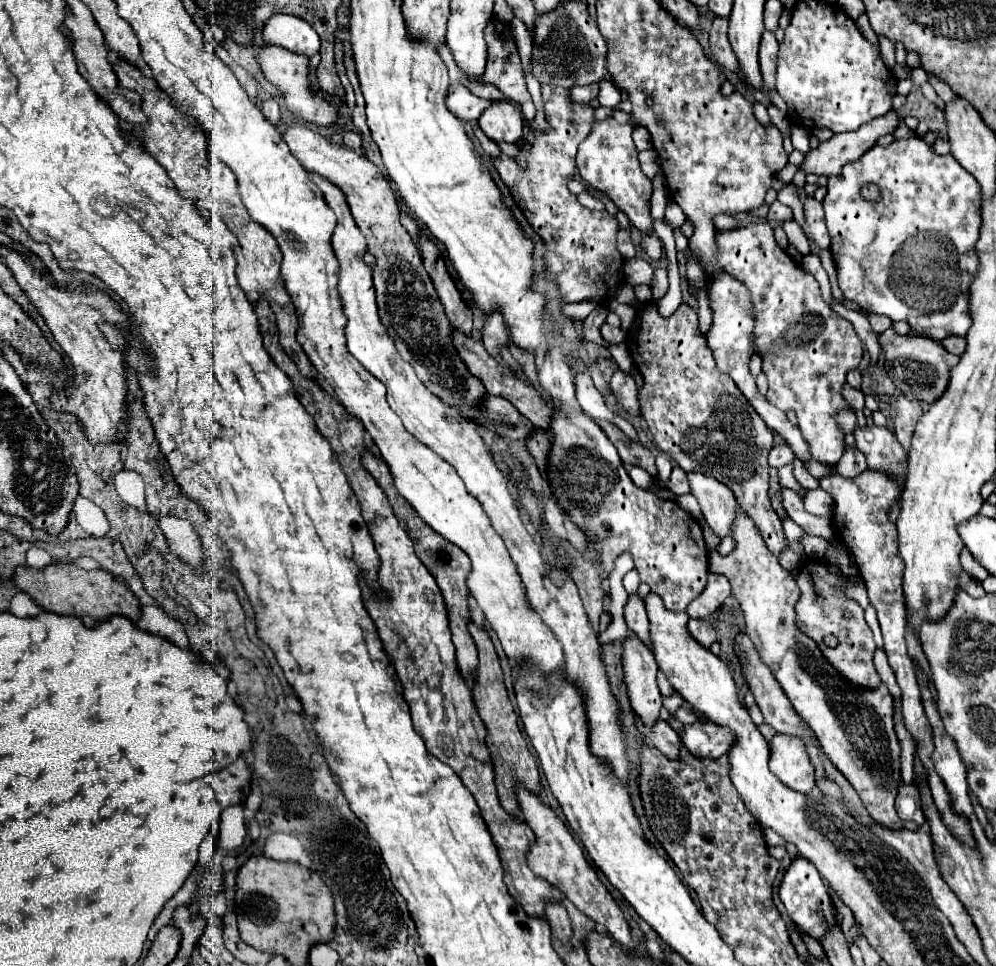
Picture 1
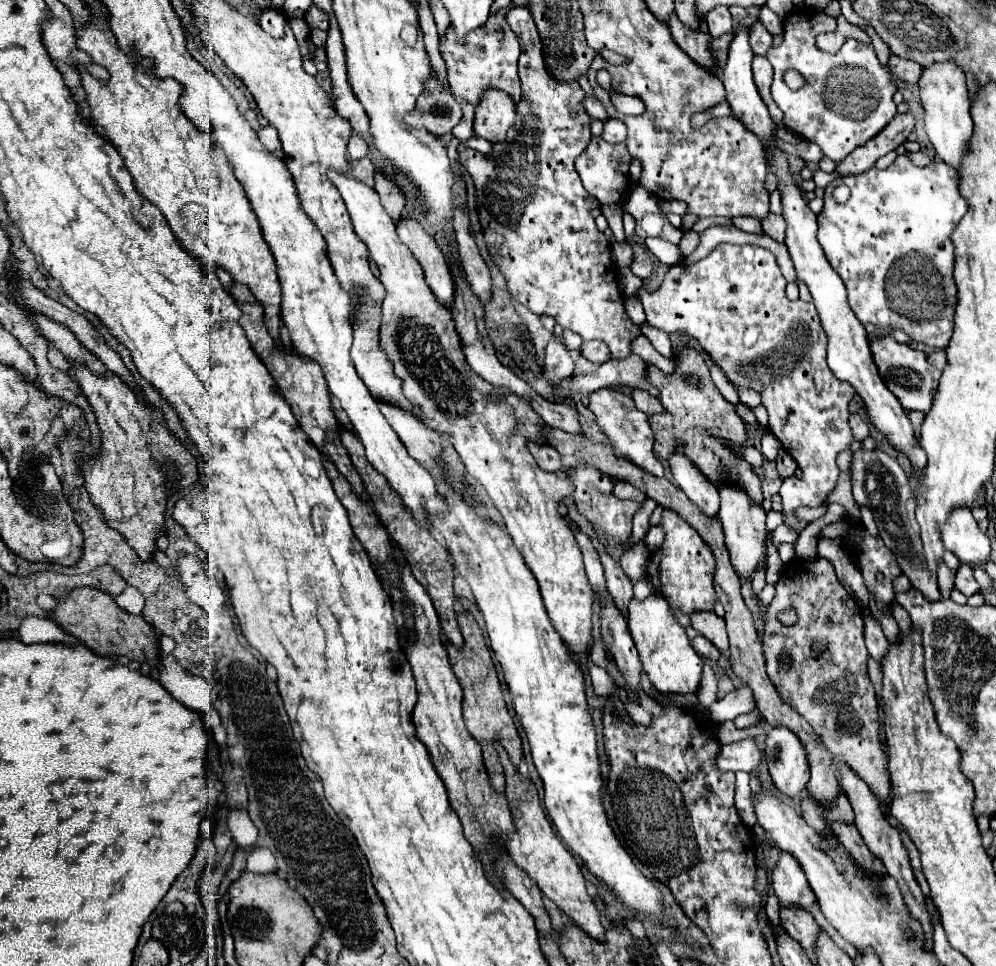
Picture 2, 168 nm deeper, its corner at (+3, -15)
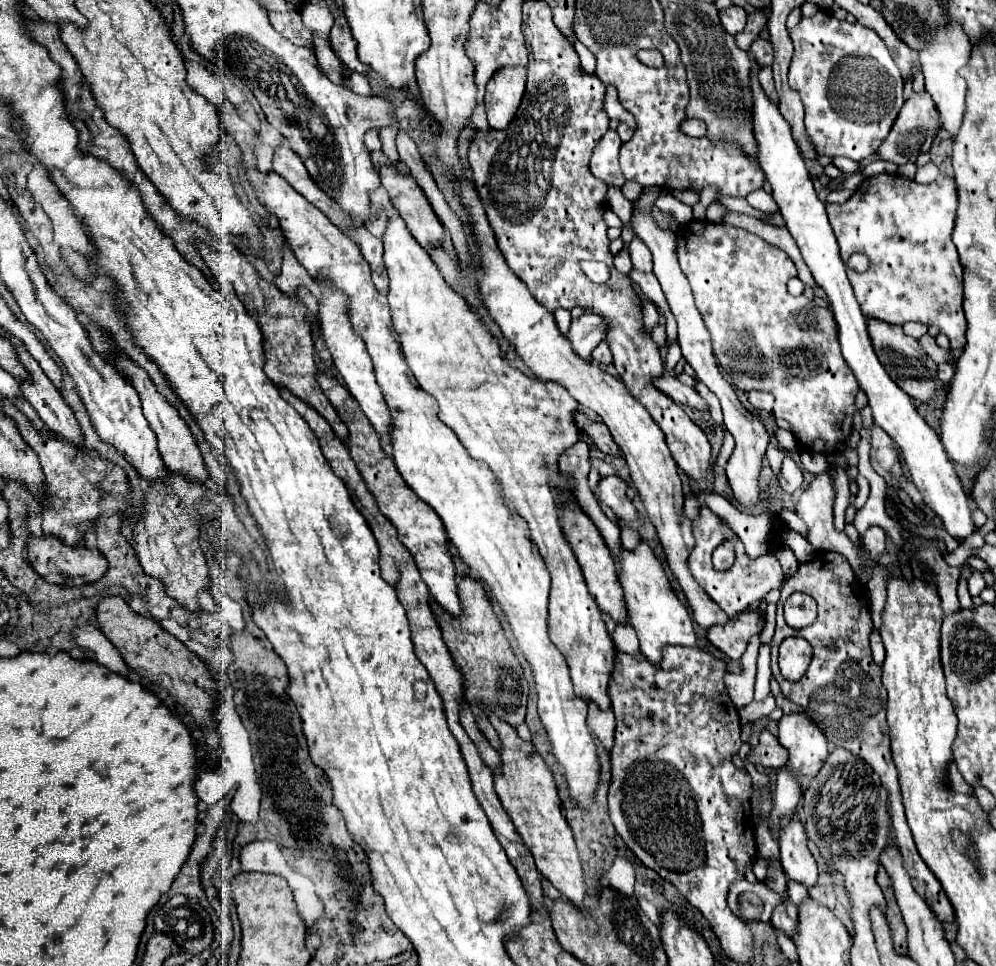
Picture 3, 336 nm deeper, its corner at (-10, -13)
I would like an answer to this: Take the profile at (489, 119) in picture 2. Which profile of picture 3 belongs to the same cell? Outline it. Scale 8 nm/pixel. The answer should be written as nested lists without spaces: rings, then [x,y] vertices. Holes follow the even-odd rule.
[[[504,68],[492,76],[486,90],[486,114],[490,128],[504,130],[516,116],[526,90],[526,70]]]

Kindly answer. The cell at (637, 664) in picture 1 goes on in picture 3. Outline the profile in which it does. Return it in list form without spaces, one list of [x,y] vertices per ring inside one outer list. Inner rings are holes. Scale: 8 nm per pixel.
[[[576,506],[576,510],[572,510],[572,514],[568,514],[568,518],[564,518],[564,530],[568,530],[568,542],[582,566],[588,590],[590,590],[592,598],[596,600],[596,604],[600,606],[600,610],[606,612],[616,624],[628,624],[628,608],[624,604],[624,590],[618,582],[616,562],[612,560],[610,550],[604,546],[600,532],[596,530],[596,526],[592,526],[592,520],[586,518],[586,514],[580,510],[580,506]]]

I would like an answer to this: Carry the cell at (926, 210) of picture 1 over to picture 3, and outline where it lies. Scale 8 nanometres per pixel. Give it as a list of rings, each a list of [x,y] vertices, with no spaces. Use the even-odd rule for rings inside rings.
[[[876,174],[870,182],[858,188],[844,204],[826,204],[830,224],[834,228],[842,262],[848,264],[850,256],[862,252],[870,258],[866,272],[854,272],[848,268],[854,294],[868,318],[876,318],[888,324],[904,324],[908,320],[926,326],[938,326],[942,334],[950,338],[950,348],[960,350],[966,342],[966,318],[962,310],[962,266],[952,242],[952,230],[956,224],[958,188],[954,178],[942,174],[930,184],[920,184],[900,174]]]

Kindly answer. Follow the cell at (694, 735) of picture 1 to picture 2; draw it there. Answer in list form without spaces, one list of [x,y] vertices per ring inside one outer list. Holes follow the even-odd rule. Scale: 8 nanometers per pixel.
[[[745,738],[745,740],[739,740],[735,744],[721,748],[717,756],[717,768],[721,772],[729,772],[729,770],[731,772],[737,772],[737,770],[753,772],[759,768],[761,758],[763,758],[763,752],[757,748],[755,740]]]

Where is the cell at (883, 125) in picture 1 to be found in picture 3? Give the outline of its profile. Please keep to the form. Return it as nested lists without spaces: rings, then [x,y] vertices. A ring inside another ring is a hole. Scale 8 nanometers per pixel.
[[[912,94],[906,104],[902,106],[888,138],[880,144],[876,158],[886,160],[886,162],[894,162],[894,164],[906,164],[906,162],[914,162],[918,158],[918,154],[930,150],[932,144],[932,136],[936,134],[936,130],[940,128],[940,118],[936,114],[936,104],[932,102],[932,98],[928,98],[928,94]]]

